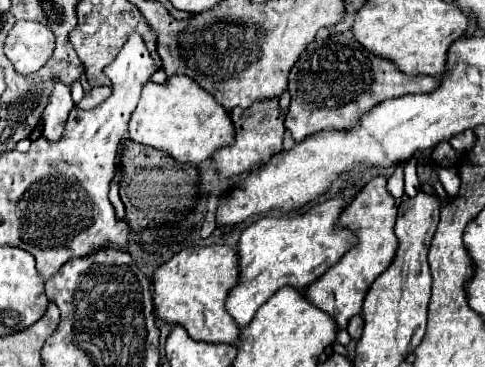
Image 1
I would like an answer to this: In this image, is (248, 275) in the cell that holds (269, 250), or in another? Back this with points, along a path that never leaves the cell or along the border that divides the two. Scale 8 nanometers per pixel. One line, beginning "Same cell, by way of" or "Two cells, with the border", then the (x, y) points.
Same cell, by way of (259, 262)

